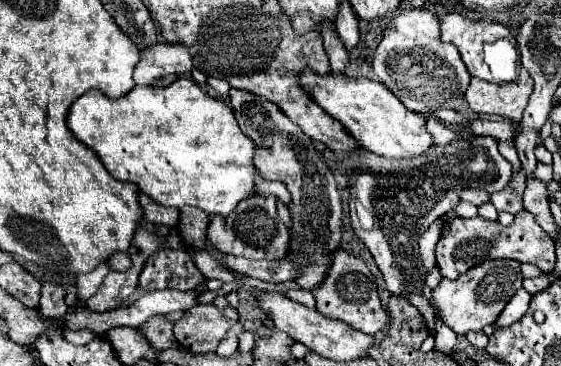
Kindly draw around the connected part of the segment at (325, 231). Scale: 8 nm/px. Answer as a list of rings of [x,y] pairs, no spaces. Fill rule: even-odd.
[[[231,88],[229,100],[233,104],[235,118],[245,136],[257,144],[255,168],[265,180],[279,180],[291,194],[291,248],[289,260],[299,264],[297,284],[303,290],[315,290],[333,262],[333,252],[341,246],[341,196],[337,192],[331,168],[323,160],[315,142],[303,134],[303,130],[287,120],[287,116],[271,102],[257,100],[251,92]]]

